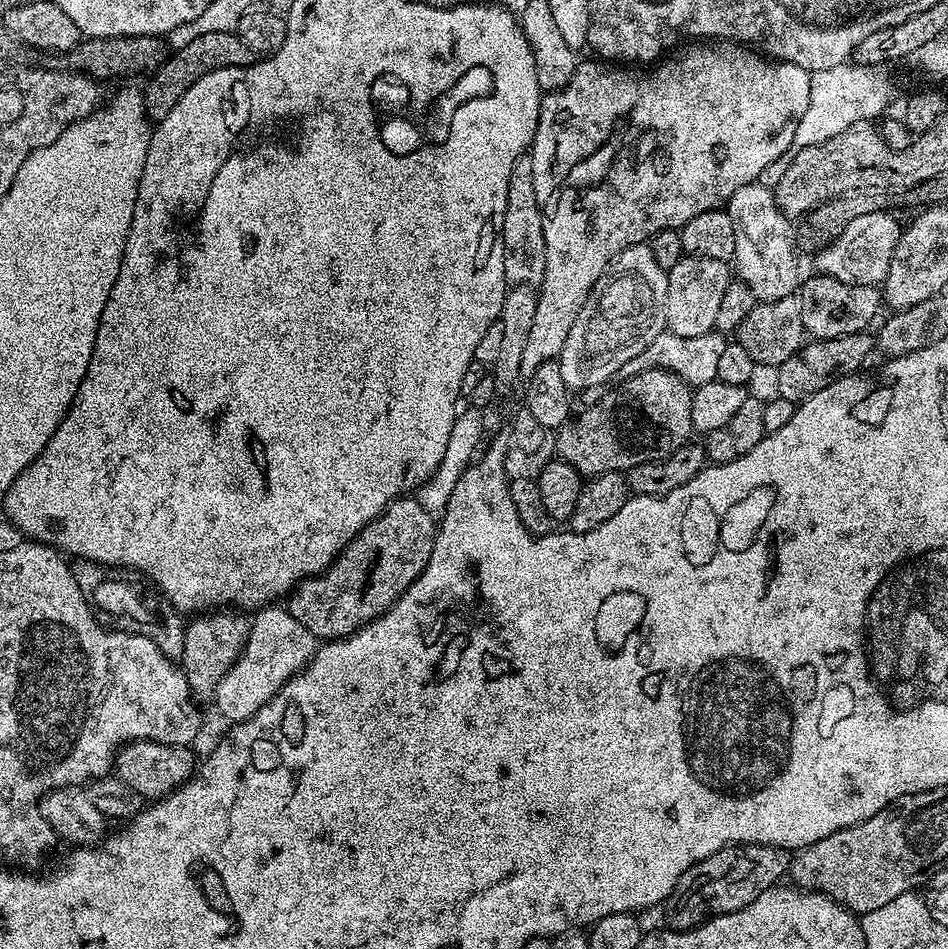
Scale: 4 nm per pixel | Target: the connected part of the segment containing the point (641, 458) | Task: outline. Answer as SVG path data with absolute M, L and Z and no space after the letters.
M655 368L642 374L634 374L634 378L619 381L615 386L617 388L609 387L597 404L588 404L585 412L580 412L577 416L575 413L563 426L555 429L555 455L561 460L570 462L570 466L579 470L581 477L591 478L607 472L627 473L629 468L642 462L661 460L674 454L693 439L694 433L690 422L693 389L681 376Z

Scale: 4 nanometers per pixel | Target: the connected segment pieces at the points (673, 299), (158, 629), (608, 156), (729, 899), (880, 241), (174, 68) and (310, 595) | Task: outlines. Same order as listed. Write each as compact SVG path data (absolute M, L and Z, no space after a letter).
M685 256L678 266L667 269L666 328L682 338L698 338L713 331L718 318L718 306L730 279L730 268L725 261L701 256Z
M79 558L71 561L72 573L76 575L78 590L82 590L82 598L92 607L92 611L100 614L105 608L108 611L107 623L117 632L133 632L139 636L150 638L171 660L179 661L184 655L184 629L186 620L181 613L177 612L172 603L160 595L159 588L152 583L149 577L137 572L135 568L117 568L110 564L97 564L94 560L81 560Z
M716 38L711 42L685 43L679 50L673 51L667 58L661 59L647 70L609 66L607 63L592 60L586 61L585 64L584 61L577 63L568 84L559 91L549 91L540 101L538 126L532 139L530 155L534 166L534 194L538 198L542 238L546 246L546 270L538 285L538 307L534 310L534 323L530 326L530 335L526 337L526 346L522 349L520 372L524 374L531 374L538 370L538 366L542 366L542 362L559 357L562 346L566 346L566 338L570 335L570 326L574 326L574 318L578 318L578 310L582 310L594 282L598 282L600 275L607 270L609 262L619 252L626 250L631 244L642 244L651 240L652 236L663 228L679 230L686 222L690 222L690 218L706 214L706 210L727 205L734 190L757 183L762 170L766 170L766 166L774 162L774 158L785 155L792 148L794 130L798 130L798 122L802 114L806 114L806 106L810 102L812 73L797 64L777 62L751 47L730 40Z
M727 844L721 852L702 858L674 886L662 905L667 927L672 930L696 928L715 916L730 914L750 906L758 894L777 887L789 875L790 852L787 848L771 848L765 844Z
M858 212L836 237L817 251L815 269L821 275L838 278L847 284L881 285L889 272L889 260L893 257L901 231L901 224L886 212Z
M235 31L198 34L198 38L186 42L186 46L175 49L164 63L147 77L148 85L143 85L142 91L149 121L159 122L166 118L166 114L176 105L178 98L182 98L182 94L190 85L198 82L198 78L214 70L247 68L249 64L256 63L257 59L256 53L236 36Z
M405 494L398 500L391 500L386 510L374 522L360 531L344 549L336 555L336 561L319 576L310 576L297 584L286 597L286 609L294 618L302 622L317 641L341 640L374 622L386 610L400 601L403 592L426 570L430 554L434 550L438 524L424 509L420 501Z

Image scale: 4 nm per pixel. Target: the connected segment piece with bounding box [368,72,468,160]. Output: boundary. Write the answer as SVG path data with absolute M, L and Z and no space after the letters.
M380 72L376 80L372 80L372 88L368 88L368 108L372 108L372 116L376 120L384 120L384 140L388 140L388 152L392 156L416 156L416 152L424 152L424 148L440 148L448 136L452 136L452 108L460 108L460 104L468 104L468 100L460 100L464 96L464 80L456 84L444 84L444 92L440 96L424 96L428 104L436 104L436 112L424 112L424 100L420 96L412 96L408 92L408 84L400 80L400 76L392 76L392 72Z

